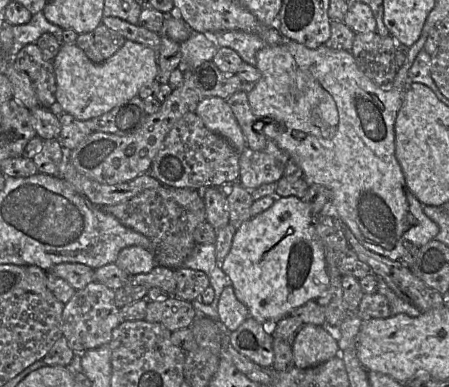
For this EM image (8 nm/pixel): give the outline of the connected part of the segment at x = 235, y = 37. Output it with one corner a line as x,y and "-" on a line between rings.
225,30
214,33
219,47
228,47
235,50
243,62
256,66
257,52
267,46
265,42
255,34
238,30

